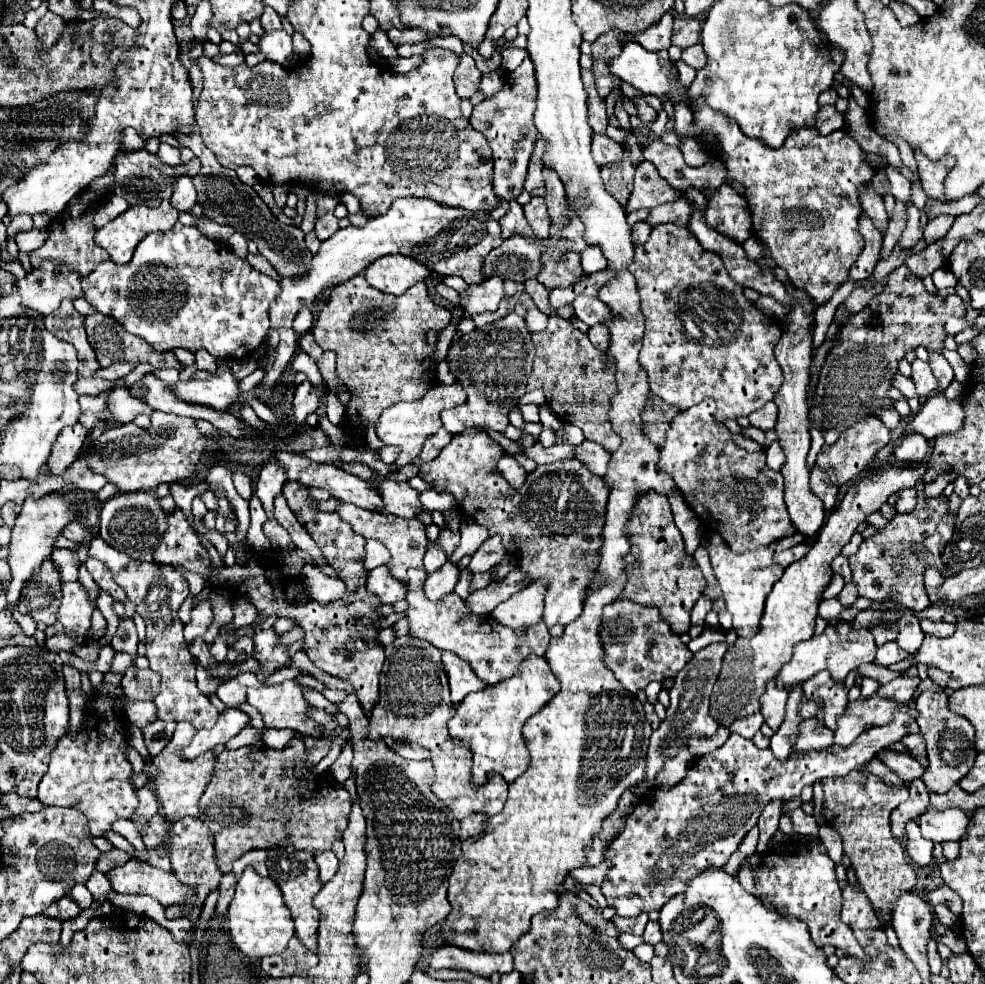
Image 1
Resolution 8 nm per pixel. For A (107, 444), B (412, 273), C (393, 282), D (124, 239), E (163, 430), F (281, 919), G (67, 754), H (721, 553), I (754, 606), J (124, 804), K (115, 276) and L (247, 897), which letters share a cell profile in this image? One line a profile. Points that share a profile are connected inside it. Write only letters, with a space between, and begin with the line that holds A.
A E
B C
D
F L
G J
H I
K

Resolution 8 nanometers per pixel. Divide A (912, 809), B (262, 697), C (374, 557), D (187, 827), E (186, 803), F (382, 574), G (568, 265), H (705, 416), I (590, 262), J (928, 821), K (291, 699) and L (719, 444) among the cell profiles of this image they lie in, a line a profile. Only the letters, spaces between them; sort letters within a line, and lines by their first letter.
A
B K
C
D
E
F
G
H L
I
J

